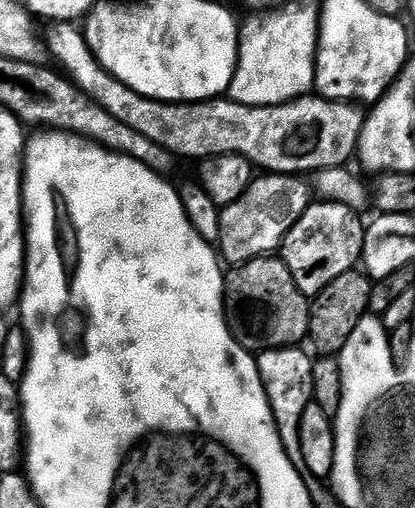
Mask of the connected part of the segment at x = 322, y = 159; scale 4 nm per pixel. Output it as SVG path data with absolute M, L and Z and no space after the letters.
M61 24L47 38L52 53L53 50L57 53L72 81L115 116L115 120L147 136L147 140L155 140L170 155L200 160L216 154L242 154L254 167L267 172L316 172L345 166L348 158L356 155L367 117L360 105L333 102L320 96L295 98L278 106L248 106L225 96L210 101L163 102L133 91L124 81L109 74L89 49L84 33L77 28L73 24Z

